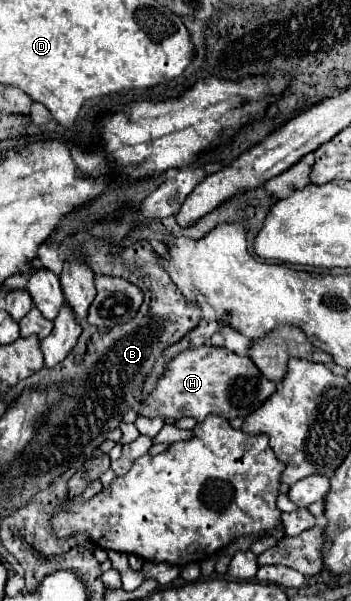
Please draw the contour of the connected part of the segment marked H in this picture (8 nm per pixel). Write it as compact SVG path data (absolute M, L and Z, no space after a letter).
M201 345L181 351L167 363L153 393L141 401L139 415L173 419L193 417L199 423L209 415L235 419L253 413L273 391L275 383L265 379L249 357L241 357L225 347Z

